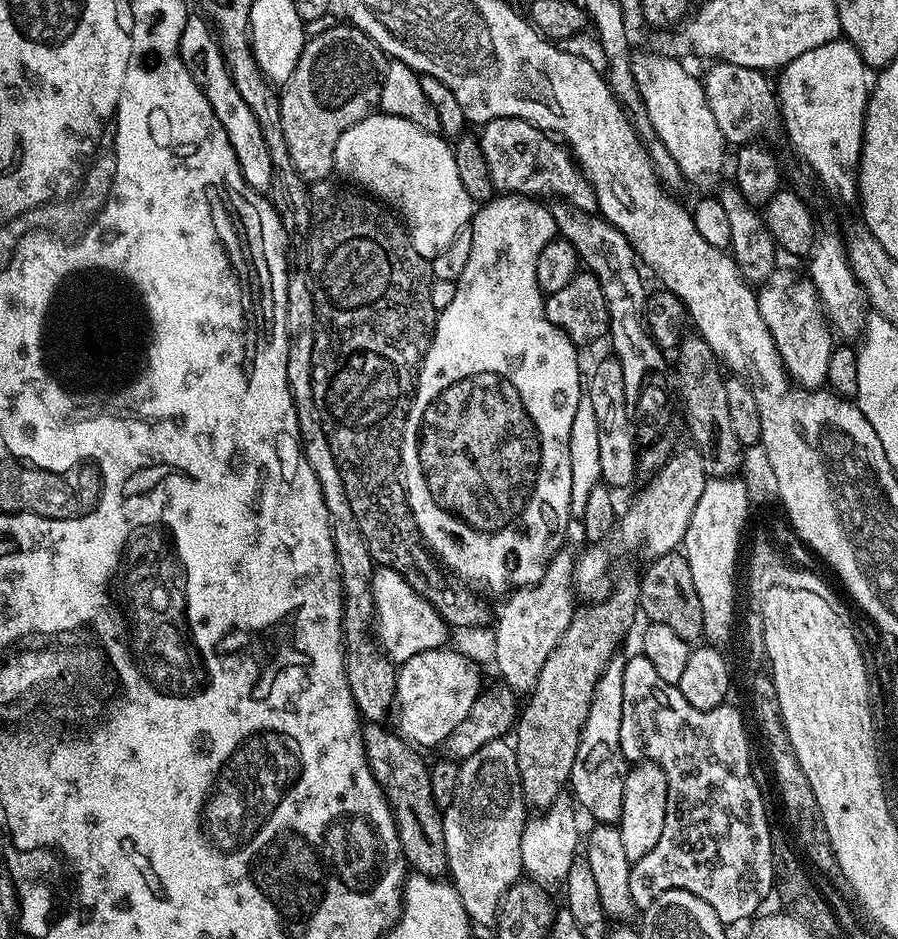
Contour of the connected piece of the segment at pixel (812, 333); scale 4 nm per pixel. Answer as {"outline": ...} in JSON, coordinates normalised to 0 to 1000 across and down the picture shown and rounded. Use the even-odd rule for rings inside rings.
{"outline":[[[873,283],[865,284],[860,295],[845,308],[842,321],[862,360],[874,396],[890,412],[909,415],[922,403],[929,354],[918,335],[918,325],[913,323],[908,304],[894,289],[891,290],[881,290]]]}

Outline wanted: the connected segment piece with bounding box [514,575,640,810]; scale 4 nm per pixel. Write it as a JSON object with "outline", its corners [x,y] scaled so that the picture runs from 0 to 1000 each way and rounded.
{"outline":[[[706,612],[695,613],[692,618],[687,617],[683,621],[678,632],[670,639],[656,642],[650,645],[650,649],[643,651],[637,657],[635,667],[630,667],[630,675],[626,675],[626,679],[621,684],[621,688],[617,688],[617,692],[612,694],[612,701],[608,701],[608,705],[604,709],[604,714],[599,718],[599,726],[597,732],[592,734],[590,742],[588,744],[588,751],[582,751],[581,757],[578,759],[577,766],[572,772],[572,796],[575,799],[575,810],[577,812],[577,820],[579,821],[579,827],[581,829],[581,841],[584,842],[584,855],[589,862],[597,860],[595,863],[605,863],[610,860],[615,856],[620,855],[625,851],[624,842],[629,842],[630,836],[637,830],[637,817],[639,816],[639,807],[644,803],[644,790],[646,789],[646,783],[648,782],[648,773],[653,769],[653,760],[657,760],[657,748],[661,743],[661,733],[666,731],[666,724],[670,722],[670,718],[675,714],[675,709],[687,698],[686,689],[694,684],[699,677],[699,672],[704,669],[704,663],[707,662],[708,656],[710,660],[710,653],[713,652],[713,619]]]}

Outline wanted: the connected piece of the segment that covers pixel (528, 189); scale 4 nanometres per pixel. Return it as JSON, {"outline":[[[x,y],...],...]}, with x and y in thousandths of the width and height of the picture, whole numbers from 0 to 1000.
{"outline":[[[576,124],[550,126],[533,137],[532,146],[537,164],[540,166],[541,179],[548,192],[548,199],[553,206],[594,211],[619,209],[615,211],[622,211],[627,216],[637,218],[646,226],[663,227],[665,225],[664,208],[659,201],[659,195],[650,188],[636,161],[622,148],[616,147],[611,142],[596,136],[594,132]]]}

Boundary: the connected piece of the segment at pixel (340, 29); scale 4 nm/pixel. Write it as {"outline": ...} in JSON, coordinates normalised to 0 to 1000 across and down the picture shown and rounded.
{"outline":[[[382,24],[354,35],[340,46],[336,62],[332,62],[332,70],[327,70],[327,79],[323,79],[311,99],[314,143],[318,143],[318,155],[323,155],[323,173],[327,173],[327,181],[332,181],[340,194],[361,194],[369,188],[365,186],[371,186],[374,177],[372,155],[376,155],[376,147],[423,109],[423,88],[428,85],[430,71],[428,54],[406,34],[393,30],[391,24]]]}

